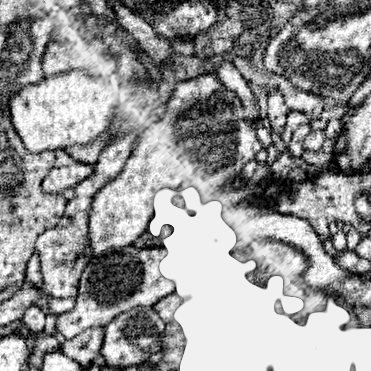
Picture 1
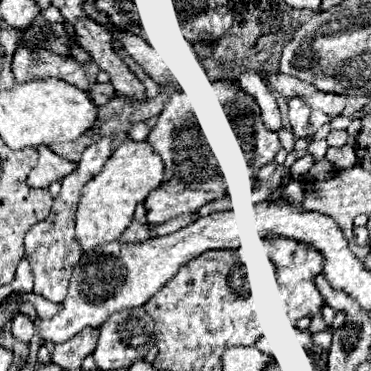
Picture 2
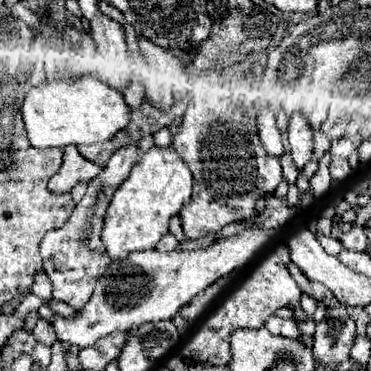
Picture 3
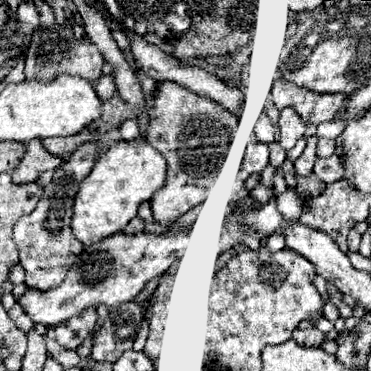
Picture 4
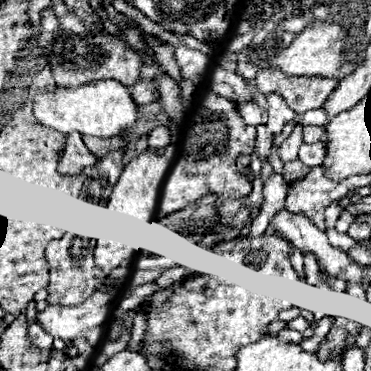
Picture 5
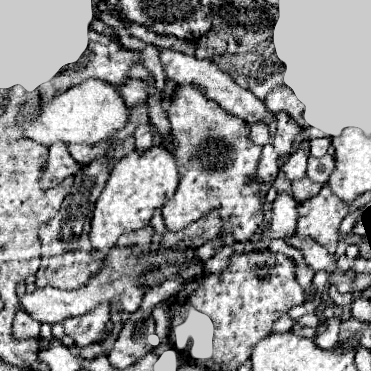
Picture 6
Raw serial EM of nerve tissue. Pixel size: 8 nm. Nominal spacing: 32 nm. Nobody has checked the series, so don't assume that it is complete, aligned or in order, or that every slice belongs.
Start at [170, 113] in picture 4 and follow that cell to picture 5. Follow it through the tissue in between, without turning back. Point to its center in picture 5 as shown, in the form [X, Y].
[203, 133]

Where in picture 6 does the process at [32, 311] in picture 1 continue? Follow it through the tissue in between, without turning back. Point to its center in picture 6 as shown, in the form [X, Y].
[25, 327]

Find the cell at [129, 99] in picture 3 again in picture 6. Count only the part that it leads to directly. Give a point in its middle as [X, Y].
[134, 92]

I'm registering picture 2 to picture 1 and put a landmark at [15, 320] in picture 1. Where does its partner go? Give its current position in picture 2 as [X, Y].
[4, 328]

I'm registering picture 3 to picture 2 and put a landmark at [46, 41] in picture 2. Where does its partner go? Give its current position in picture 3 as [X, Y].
[65, 34]

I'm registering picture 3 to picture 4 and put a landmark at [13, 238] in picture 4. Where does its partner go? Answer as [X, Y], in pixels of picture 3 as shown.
[41, 250]

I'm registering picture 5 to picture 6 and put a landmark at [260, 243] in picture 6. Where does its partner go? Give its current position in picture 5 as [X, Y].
[255, 230]

